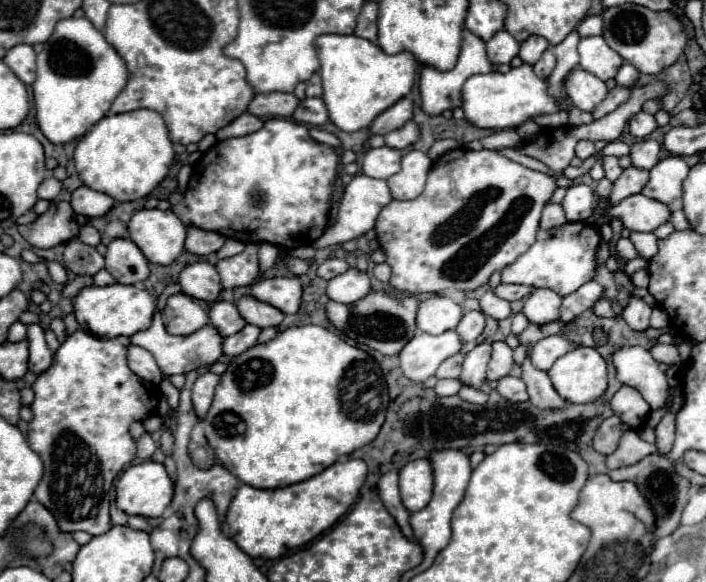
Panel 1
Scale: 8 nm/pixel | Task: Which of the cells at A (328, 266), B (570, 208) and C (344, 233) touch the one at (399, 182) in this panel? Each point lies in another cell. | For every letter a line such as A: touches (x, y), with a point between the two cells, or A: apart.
A: apart
B: apart
C: touches (389, 189)

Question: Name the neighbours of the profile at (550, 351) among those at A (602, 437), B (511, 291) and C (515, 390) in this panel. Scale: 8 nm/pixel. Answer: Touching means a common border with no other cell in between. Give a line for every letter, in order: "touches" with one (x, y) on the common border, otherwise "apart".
A: apart
B: apart
C: apart

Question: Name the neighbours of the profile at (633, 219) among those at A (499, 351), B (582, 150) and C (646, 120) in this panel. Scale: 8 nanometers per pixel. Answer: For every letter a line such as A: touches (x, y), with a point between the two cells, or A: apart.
A: apart
B: apart
C: apart

